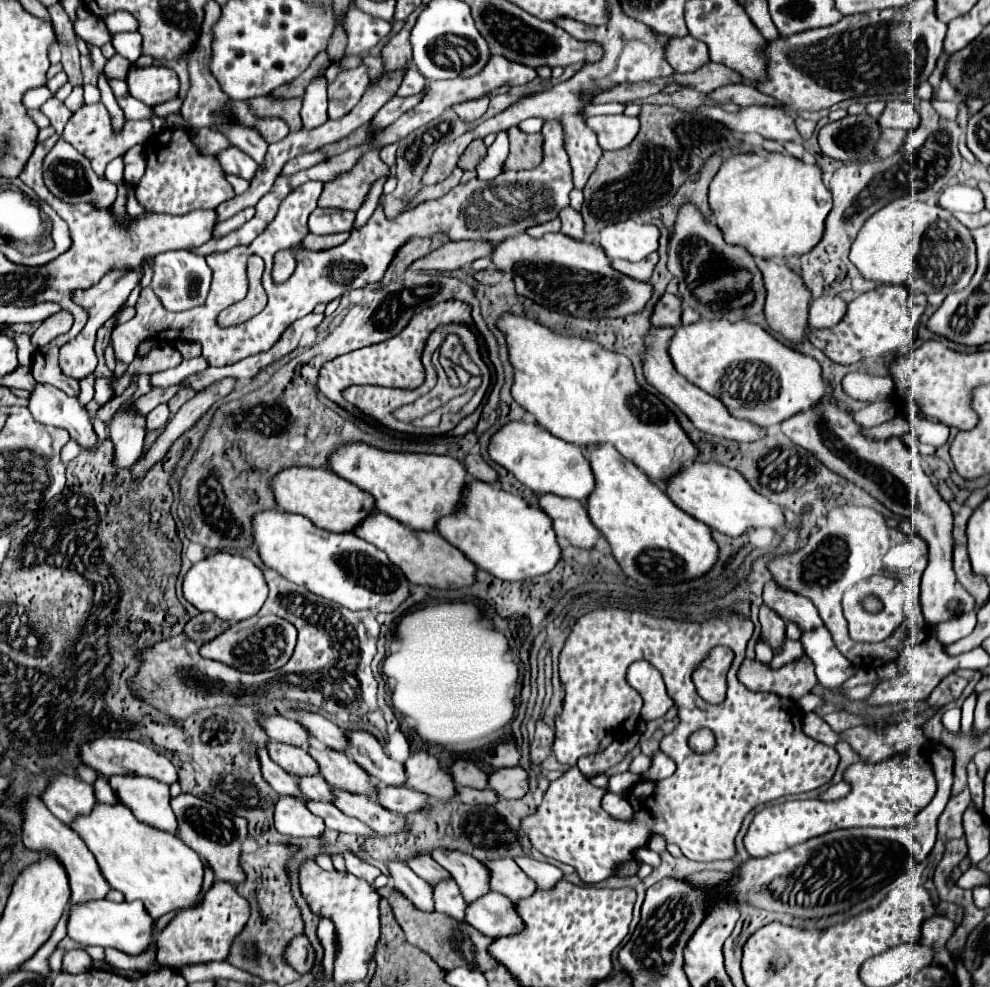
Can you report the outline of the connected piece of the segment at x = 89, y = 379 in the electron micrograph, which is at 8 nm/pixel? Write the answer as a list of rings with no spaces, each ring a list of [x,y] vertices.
[[[87,375],[83,381],[79,381],[77,399],[79,399],[81,407],[87,407],[87,403],[93,399],[93,379],[95,379],[95,375]]]

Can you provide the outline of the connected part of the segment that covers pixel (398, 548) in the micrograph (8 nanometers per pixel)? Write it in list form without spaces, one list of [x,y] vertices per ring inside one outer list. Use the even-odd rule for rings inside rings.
[[[373,513],[367,517],[357,529],[355,535],[373,543],[381,551],[387,553],[389,561],[399,565],[405,577],[413,585],[427,585],[433,589],[449,591],[449,589],[461,589],[461,587],[471,587],[475,583],[475,573],[477,567],[471,563],[459,549],[449,545],[439,533],[425,533],[425,531],[413,531],[411,527],[395,521],[393,517],[385,513]]]

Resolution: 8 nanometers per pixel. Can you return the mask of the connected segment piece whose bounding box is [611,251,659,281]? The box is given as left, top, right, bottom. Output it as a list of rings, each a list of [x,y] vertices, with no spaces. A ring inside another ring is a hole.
[[[651,253],[649,257],[645,257],[643,261],[639,263],[629,263],[629,261],[611,261],[611,265],[623,273],[623,275],[629,275],[633,279],[639,279],[639,281],[647,281],[651,275],[653,275],[653,269],[659,261],[659,253]]]

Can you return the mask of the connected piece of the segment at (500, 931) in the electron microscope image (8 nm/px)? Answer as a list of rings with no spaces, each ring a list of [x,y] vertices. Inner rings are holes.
[[[487,893],[479,901],[467,907],[467,923],[479,929],[487,937],[505,937],[523,931],[523,919],[519,917],[513,901],[507,901],[501,893]]]

